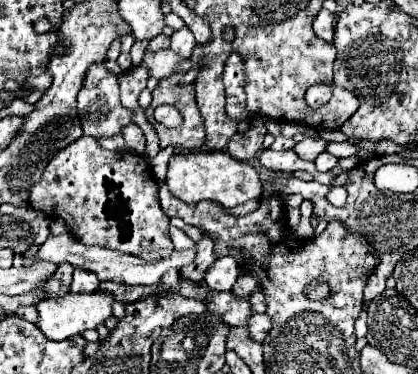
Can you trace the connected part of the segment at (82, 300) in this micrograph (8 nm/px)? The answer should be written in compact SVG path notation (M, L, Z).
M94 292L94 294L66 294L66 298L48 298L36 304L38 310L38 320L36 326L40 328L40 332L46 338L52 340L66 340L74 334L82 334L88 328L96 328L98 324L104 324L106 318L110 318L112 314L112 294L104 294L104 292Z

